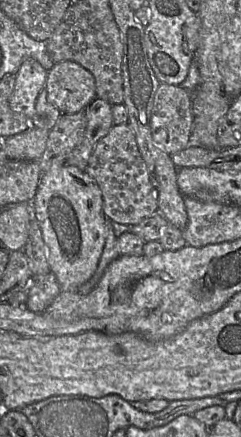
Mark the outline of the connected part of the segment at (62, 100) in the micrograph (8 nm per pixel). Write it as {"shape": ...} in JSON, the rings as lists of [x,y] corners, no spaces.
{"shape":[[[73,61],[54,63],[46,80],[48,101],[62,114],[75,114],[97,97],[94,76]]]}

